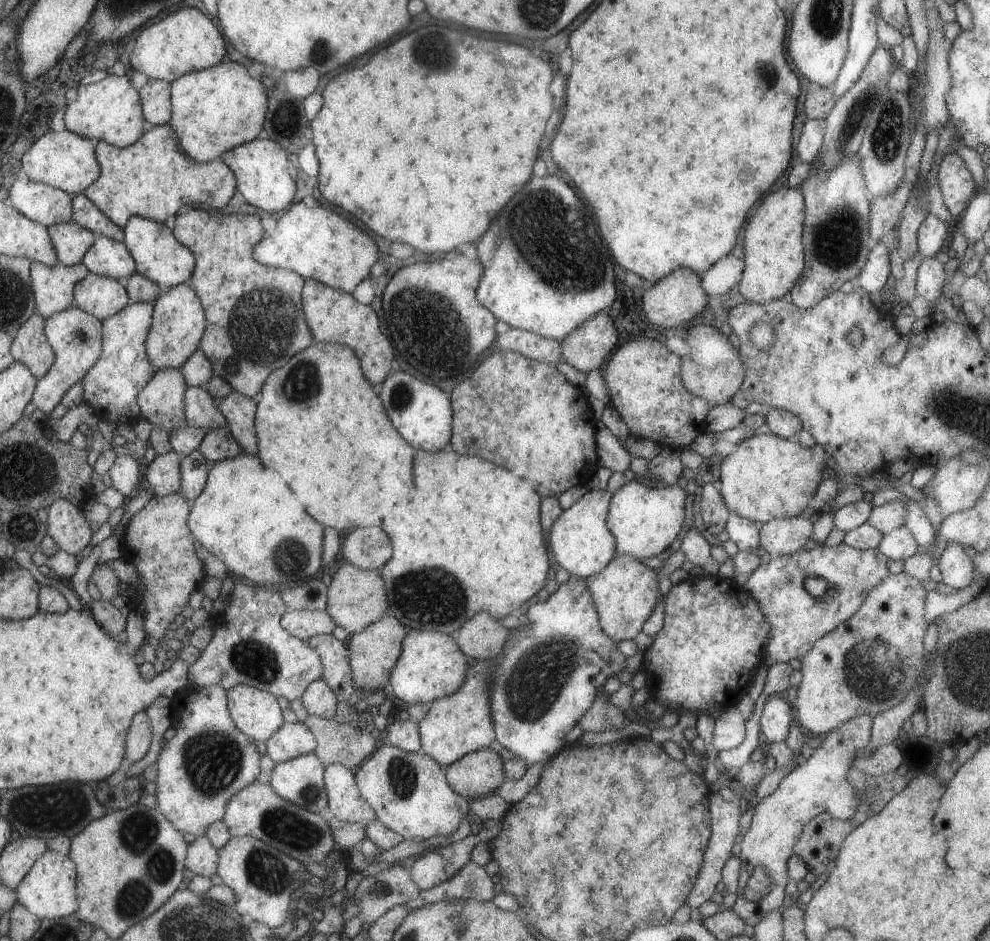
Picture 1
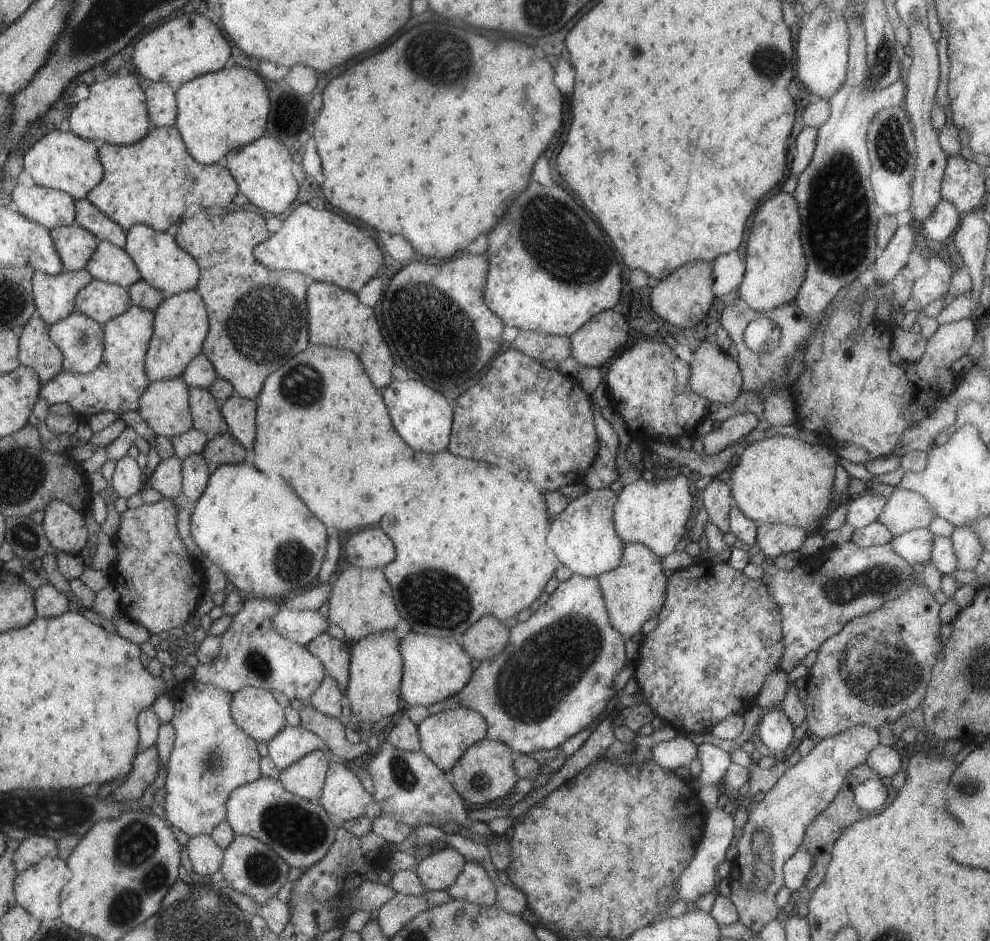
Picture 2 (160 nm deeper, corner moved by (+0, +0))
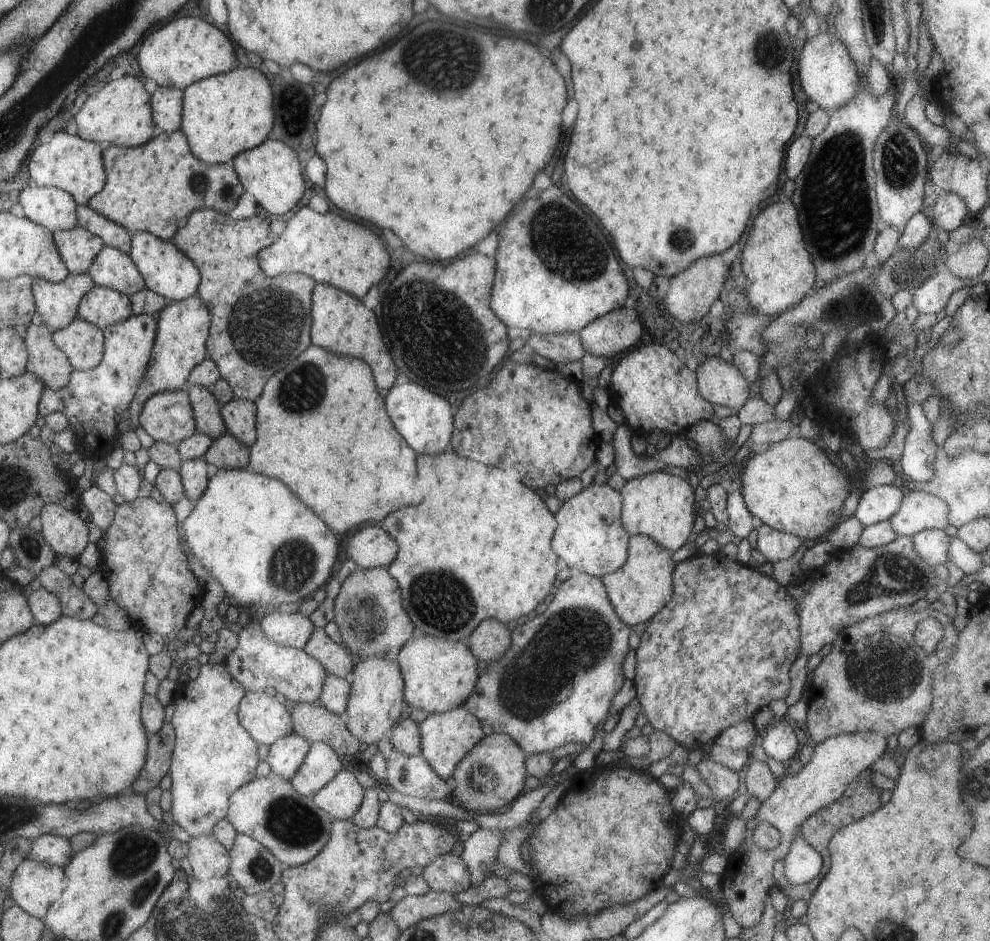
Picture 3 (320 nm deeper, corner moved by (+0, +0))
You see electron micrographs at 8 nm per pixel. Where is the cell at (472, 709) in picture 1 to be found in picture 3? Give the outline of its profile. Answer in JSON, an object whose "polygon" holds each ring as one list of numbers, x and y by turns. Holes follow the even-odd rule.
{"polygon":[[461,705,443,713,429,713,423,722,419,722,418,730,420,755,445,782,450,782,457,762,484,736,479,720]]}

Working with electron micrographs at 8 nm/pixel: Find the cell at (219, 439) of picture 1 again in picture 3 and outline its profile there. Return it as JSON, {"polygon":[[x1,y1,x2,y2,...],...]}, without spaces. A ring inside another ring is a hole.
{"polygon":[[226,433,211,440,203,460,217,469,248,469,249,450,249,447]]}

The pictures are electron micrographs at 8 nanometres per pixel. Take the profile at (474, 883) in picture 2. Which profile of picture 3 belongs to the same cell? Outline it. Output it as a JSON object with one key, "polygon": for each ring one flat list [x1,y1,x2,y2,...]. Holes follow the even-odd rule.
{"polygon":[[478,829,473,834,464,836,460,858,469,870,471,886,481,884,485,880,485,874,492,872,500,837,497,829]]}

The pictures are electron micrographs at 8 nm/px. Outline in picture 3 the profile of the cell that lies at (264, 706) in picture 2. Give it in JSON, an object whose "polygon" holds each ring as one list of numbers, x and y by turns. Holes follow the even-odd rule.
{"polygon":[[263,691,246,692,239,700,237,720,257,745,267,748,277,738,292,734,292,721,285,706]]}

